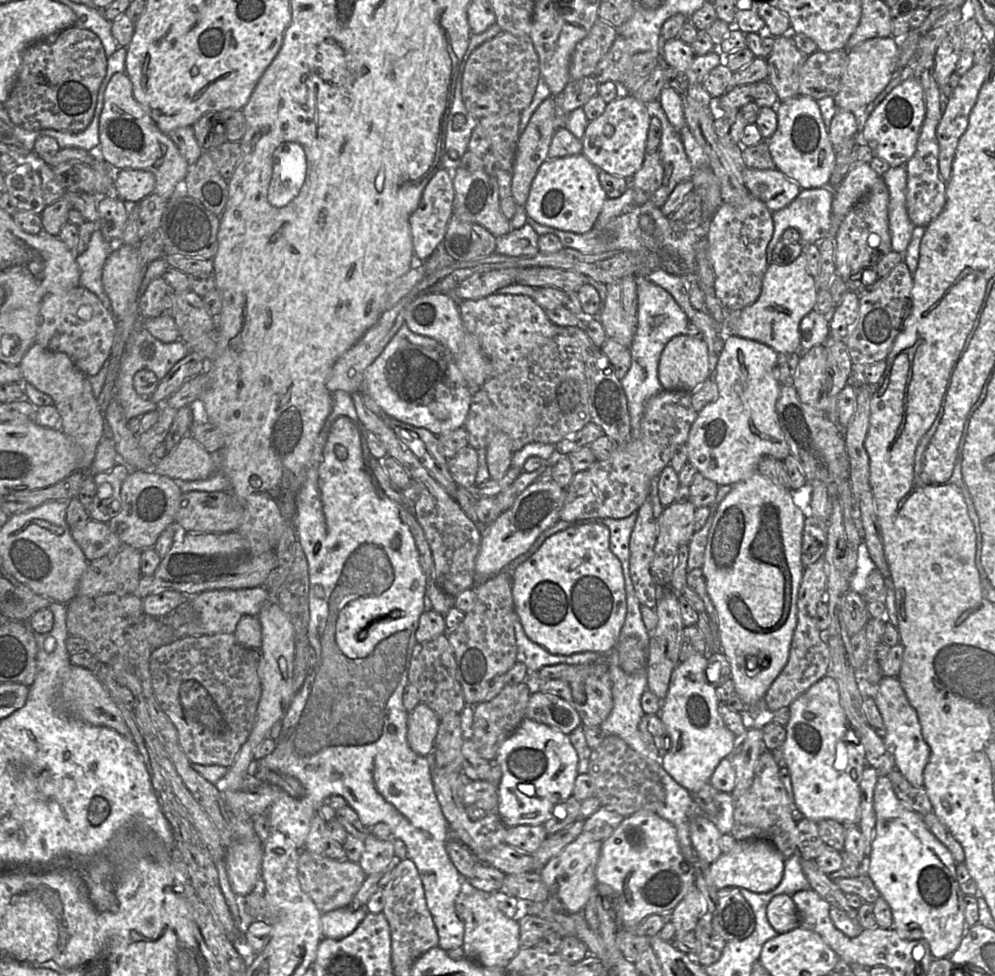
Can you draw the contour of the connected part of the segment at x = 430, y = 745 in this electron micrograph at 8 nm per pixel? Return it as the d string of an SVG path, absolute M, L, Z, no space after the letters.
M422 702L409 714L407 740L415 753L425 757L432 754L439 724L437 714Z

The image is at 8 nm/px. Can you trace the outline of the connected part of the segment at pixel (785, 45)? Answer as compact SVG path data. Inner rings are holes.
M790 35L775 38L772 52L766 59L767 81L774 88L779 101L799 95L800 70L807 57L795 46Z

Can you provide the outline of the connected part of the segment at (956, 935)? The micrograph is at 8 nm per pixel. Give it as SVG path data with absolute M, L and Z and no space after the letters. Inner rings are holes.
M879 775L877 779L873 806L876 836L872 842L867 875L891 908L893 928L903 939L926 940L934 958L948 958L959 947L966 932L964 894L958 884L955 860L930 832L922 817L897 798L891 782L885 776Z

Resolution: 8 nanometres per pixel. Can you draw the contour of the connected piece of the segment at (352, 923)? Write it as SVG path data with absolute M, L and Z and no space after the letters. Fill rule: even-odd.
M349 906L321 913L323 938L340 940L350 935L367 915L366 908L352 909Z

